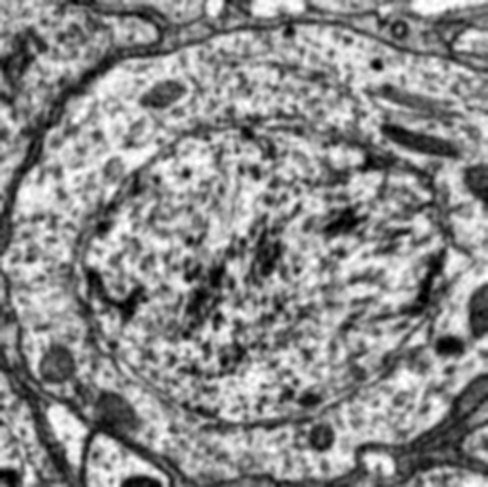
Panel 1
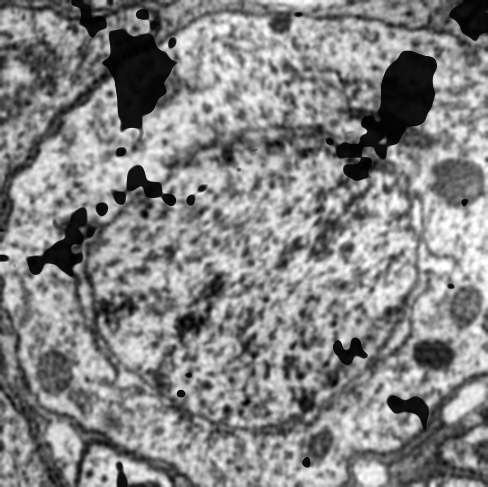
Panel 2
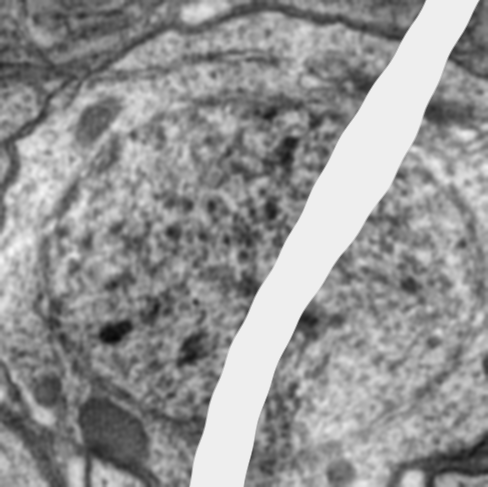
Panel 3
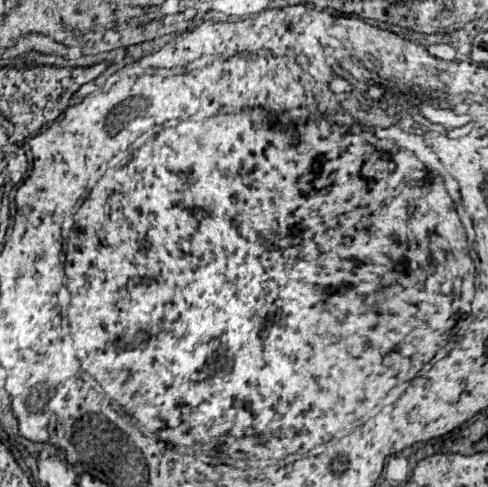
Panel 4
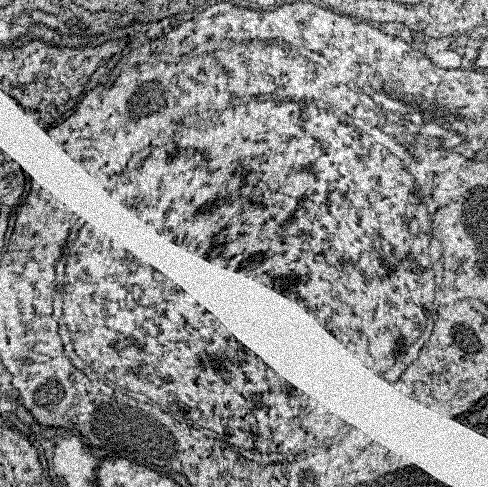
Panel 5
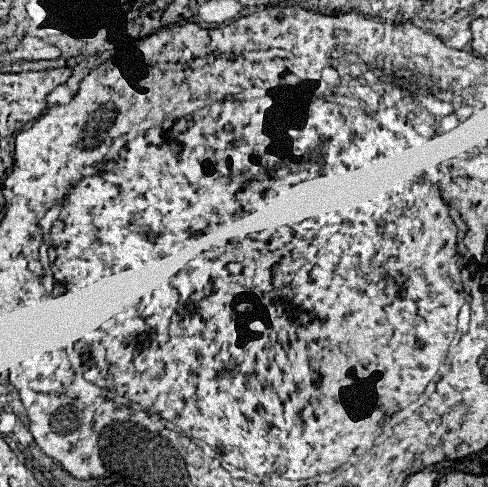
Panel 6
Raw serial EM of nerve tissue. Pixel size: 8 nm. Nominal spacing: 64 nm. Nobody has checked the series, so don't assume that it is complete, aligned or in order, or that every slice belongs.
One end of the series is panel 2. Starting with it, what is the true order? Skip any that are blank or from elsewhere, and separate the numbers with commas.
2, 1, 5, 4, 3, 6

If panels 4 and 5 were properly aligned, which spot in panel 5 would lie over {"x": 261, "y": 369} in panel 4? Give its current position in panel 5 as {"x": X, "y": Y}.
{"x": 251, "y": 376}

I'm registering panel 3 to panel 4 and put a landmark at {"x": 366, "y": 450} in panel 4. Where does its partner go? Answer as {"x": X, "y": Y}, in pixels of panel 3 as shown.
{"x": 369, "y": 457}

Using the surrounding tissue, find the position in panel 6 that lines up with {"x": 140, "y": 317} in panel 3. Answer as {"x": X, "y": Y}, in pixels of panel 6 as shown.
{"x": 170, "y": 320}

